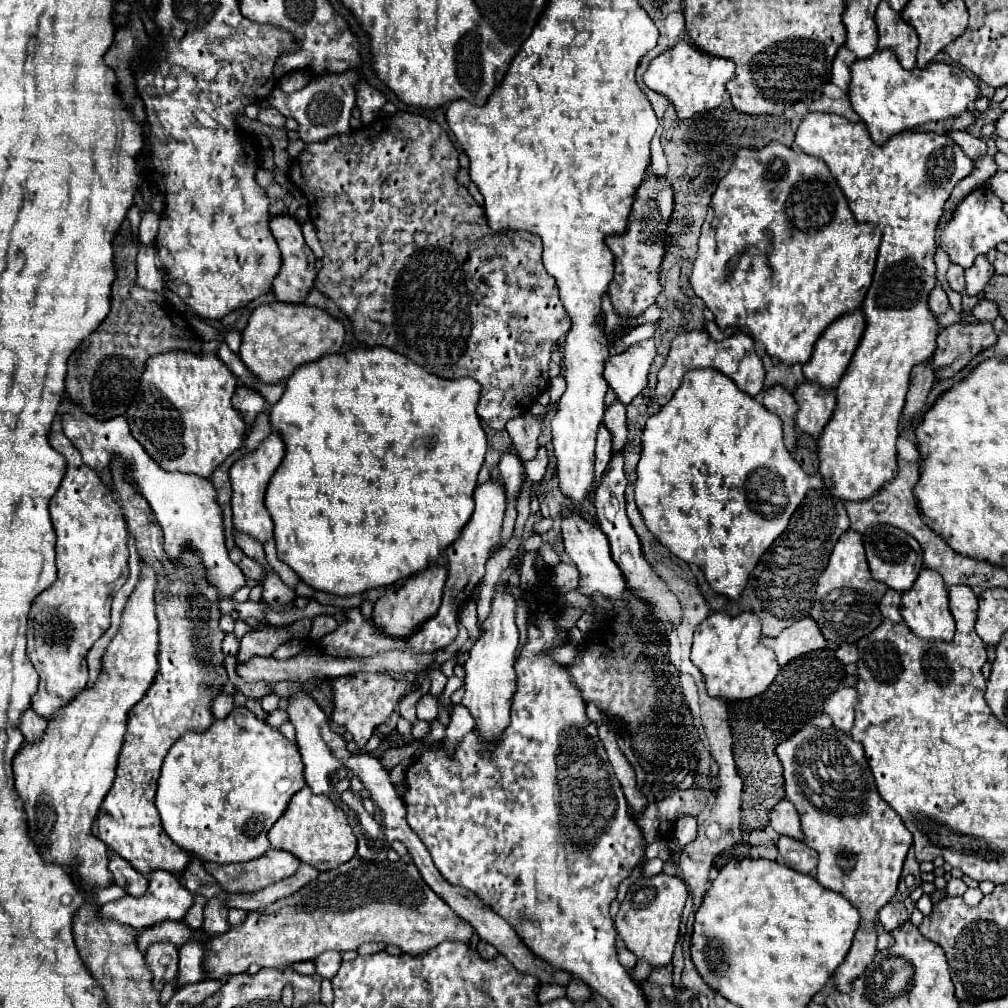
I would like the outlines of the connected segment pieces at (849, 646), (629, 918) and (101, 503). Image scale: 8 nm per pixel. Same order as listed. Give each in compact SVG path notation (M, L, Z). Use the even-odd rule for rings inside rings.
M842 643L836 651L836 657L842 661L842 663L856 663L858 661L858 647L856 643Z
M658 873L654 877L642 877L634 885L630 885L630 891L628 891L624 903L620 905L620 911L614 919L616 931L624 939L626 947L638 959L644 959L654 967L668 965L672 961L674 945L678 941L678 927L680 927L680 917L682 917L682 909L684 909L686 899L688 899L688 889L686 889L686 883L678 875ZM642 887L652 887L656 891L654 901L650 901L650 903L634 901L636 891Z
M50 433L50 445L64 455L68 467L66 475L50 501L50 517L56 529L56 567L58 579L44 589L32 603L28 615L28 659L32 661L34 669L40 675L38 693L32 697L32 709L50 719L58 709L66 707L84 687L88 681L88 667L86 667L86 653L94 645L96 639L108 629L110 625L110 603L116 591L128 579L128 531L120 511L116 505L114 495L106 483L100 481L98 473L88 465L82 465L82 455L74 449L72 441L64 433Z

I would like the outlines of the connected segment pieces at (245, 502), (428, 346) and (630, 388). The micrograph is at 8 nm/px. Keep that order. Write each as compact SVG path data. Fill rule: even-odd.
M270 433L268 439L254 453L248 453L246 457L238 459L230 467L234 529L238 533L246 533L250 537L256 537L256 541L260 541L260 543L266 543L268 539L274 537L272 535L274 533L274 523L272 523L272 517L270 517L268 509L264 507L264 493L266 493L268 481L272 479L274 471L278 469L282 457L284 457L284 443L282 443L278 433Z
M398 111L394 115L382 115L374 123L360 127L356 131L350 131L346 135L334 135L334 137L328 137L326 141L308 143L306 149L292 161L290 171L288 171L288 179L306 195L308 209L310 209L310 221L316 227L318 239L320 239L322 249L324 249L322 269L320 269L320 275L316 275L314 287L320 293L324 293L326 297L330 297L350 317L352 331L354 331L356 339L366 343L368 347L384 345L384 347L390 347L394 351L398 349L396 353L406 355L408 359L416 361L420 367L424 367L426 371L430 371L438 377L446 377L446 379L472 377L472 379L476 379L482 385L482 401L478 403L478 409L476 409L478 417L492 429L504 429L508 419L524 415L526 409L530 407L530 403L536 401L540 397L540 393L548 387L548 383L550 383L548 361L550 361L552 345L566 337L572 323L570 323L570 315L566 313L566 309L560 301L554 277L550 277L542 265L542 239L534 233L512 231L512 229L502 231L502 233L494 233L488 227L484 207L480 207L474 201L474 197L468 193L468 189L456 181L458 169L460 169L458 151L452 145L452 141L448 139L448 133L436 121L432 121L424 115ZM434 181L440 187L438 197L436 197L434 217L424 219L426 203L424 203L424 199L421 203L421 195L428 195L432 191Z
M646 339L606 359L604 379L624 405L628 405L648 385L648 371L654 357L656 343L654 339Z

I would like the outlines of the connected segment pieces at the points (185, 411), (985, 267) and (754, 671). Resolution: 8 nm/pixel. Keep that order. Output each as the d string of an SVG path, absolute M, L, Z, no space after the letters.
M184 351L156 355L146 363L146 371L140 379L140 389L130 409L126 411L126 419L134 439L162 469L212 477L214 469L228 455L242 449L246 441L246 425L242 425L242 417L238 417L238 411L230 403L234 389L236 377L216 355L192 355Z
M982 255L982 257L976 257L974 265L970 269L966 269L966 289L964 289L964 295L978 295L986 283L990 281L990 277L994 275L994 267L988 263L988 259Z
M746 611L738 617L726 613L712 613L694 631L692 663L704 673L706 691L722 699L750 699L760 695L778 675L774 651L760 643L760 621L754 613Z

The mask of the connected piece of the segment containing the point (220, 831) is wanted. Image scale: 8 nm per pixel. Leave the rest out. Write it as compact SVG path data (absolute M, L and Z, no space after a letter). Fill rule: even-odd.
M236 707L224 721L214 721L202 733L188 731L168 751L158 779L156 807L168 837L203 862L240 863L264 855L270 847L266 833L284 813L290 797L306 785L304 765L294 743L278 729L256 719L246 707ZM234 715L242 715L242 727Z

